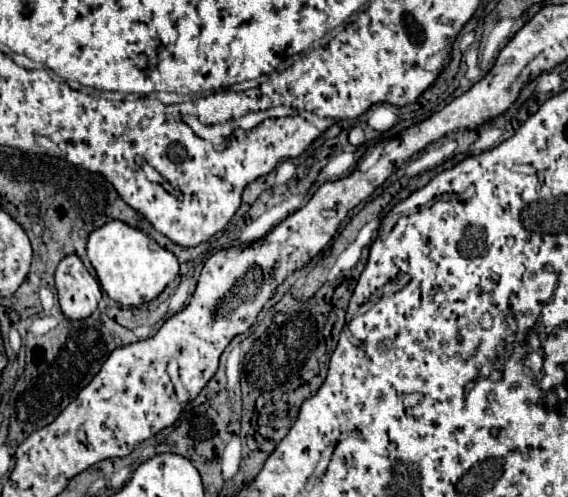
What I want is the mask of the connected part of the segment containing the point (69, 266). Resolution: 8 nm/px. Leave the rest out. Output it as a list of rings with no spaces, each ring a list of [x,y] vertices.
[[[71,254],[63,258],[55,270],[55,288],[61,304],[61,312],[71,320],[89,318],[102,298],[97,279],[83,266],[83,262]]]

